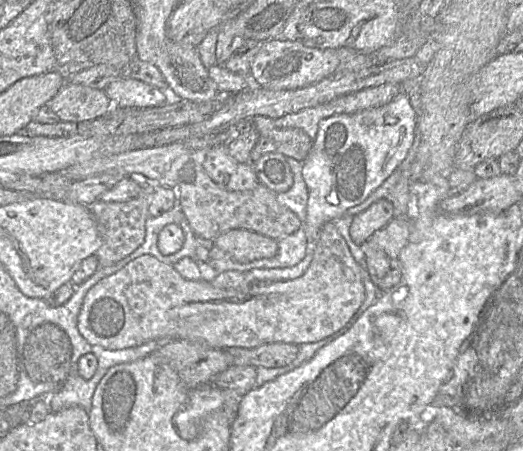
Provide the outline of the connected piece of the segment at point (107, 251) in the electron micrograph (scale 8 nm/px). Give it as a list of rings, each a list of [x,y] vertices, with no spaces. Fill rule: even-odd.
[[[144,182],[140,194],[125,202],[105,202],[96,200],[89,205],[89,210],[96,221],[101,239],[101,246],[96,252],[99,267],[106,267],[122,260],[135,251],[143,242],[146,235],[146,220],[150,216],[149,203],[153,183]]]

